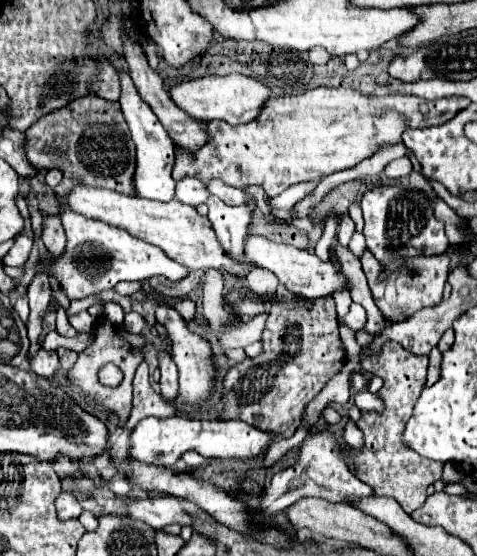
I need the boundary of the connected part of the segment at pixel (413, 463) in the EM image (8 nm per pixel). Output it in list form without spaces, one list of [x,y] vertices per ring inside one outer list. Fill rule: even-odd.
[[[384,342],[380,352],[374,356],[370,350],[362,356],[362,370],[364,372],[370,372],[370,374],[376,374],[380,378],[384,378],[384,386],[382,390],[378,392],[382,398],[384,398],[384,412],[362,412],[362,418],[356,422],[360,426],[360,430],[364,432],[364,450],[352,450],[352,462],[356,464],[356,474],[360,476],[362,482],[366,482],[376,496],[388,496],[388,498],[394,498],[408,514],[412,514],[416,508],[420,508],[426,500],[426,488],[434,482],[438,482],[442,478],[442,462],[434,462],[434,460],[428,460],[424,456],[418,456],[416,452],[412,450],[404,450],[404,444],[402,444],[402,432],[404,432],[404,426],[406,422],[410,420],[412,416],[412,408],[426,384],[426,368],[428,368],[428,356],[416,356],[412,352],[408,352],[406,348],[402,348],[398,342]]]

